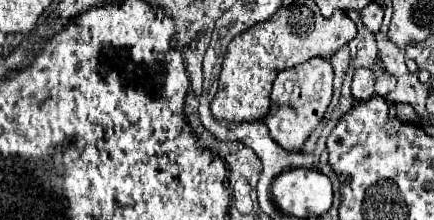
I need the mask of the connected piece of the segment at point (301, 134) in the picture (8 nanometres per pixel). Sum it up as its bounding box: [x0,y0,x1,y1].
[264,59,332,151]

